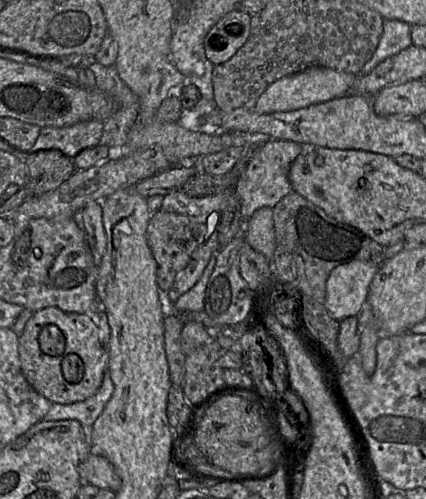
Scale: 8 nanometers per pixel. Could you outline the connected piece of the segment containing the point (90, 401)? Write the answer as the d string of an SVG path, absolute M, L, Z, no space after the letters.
M106 368L102 384L94 396L72 404L52 403L43 420L76 420L88 431L103 412L113 393L114 384L111 380L109 369Z

